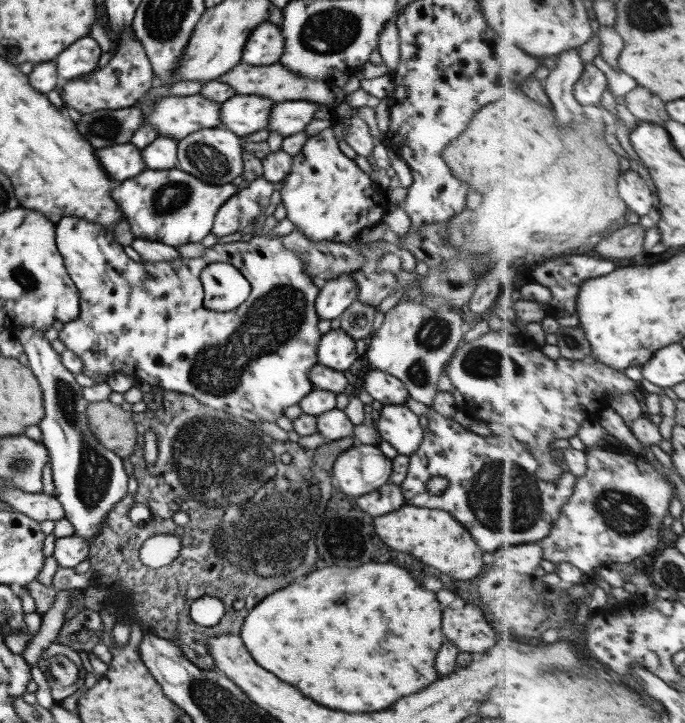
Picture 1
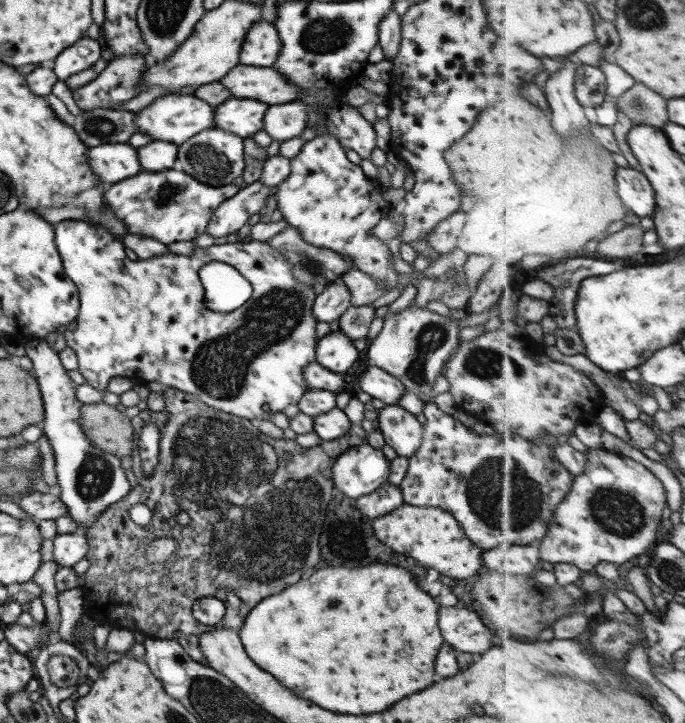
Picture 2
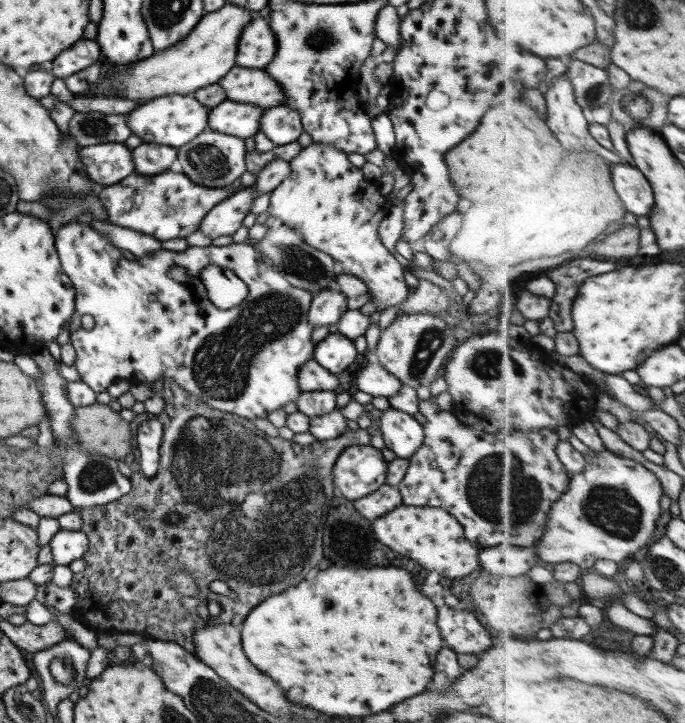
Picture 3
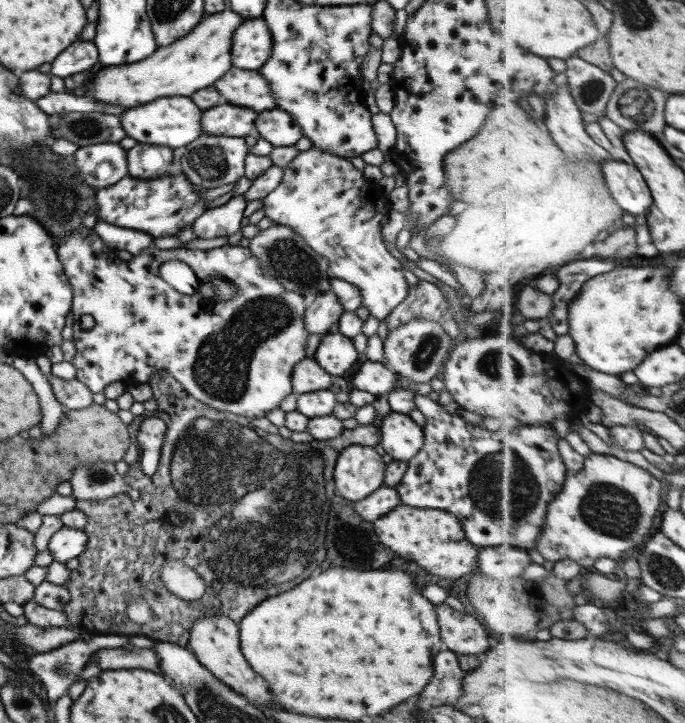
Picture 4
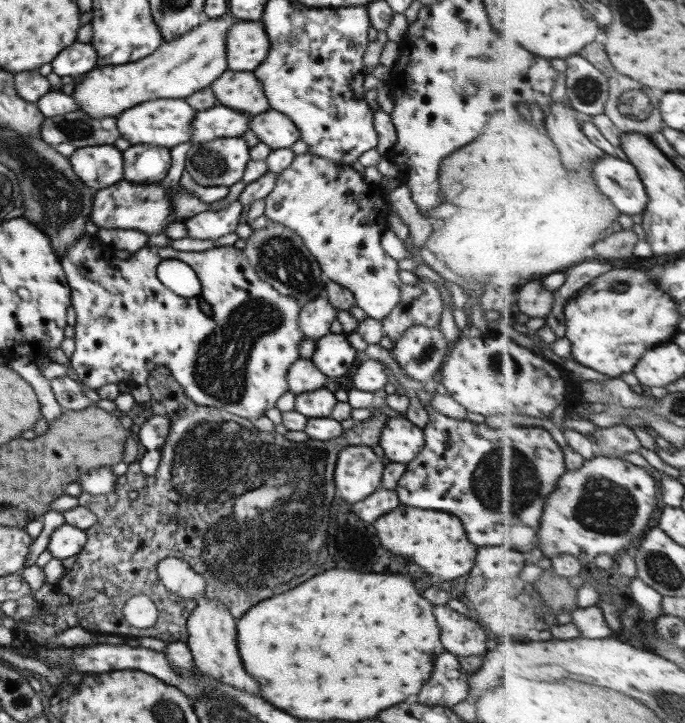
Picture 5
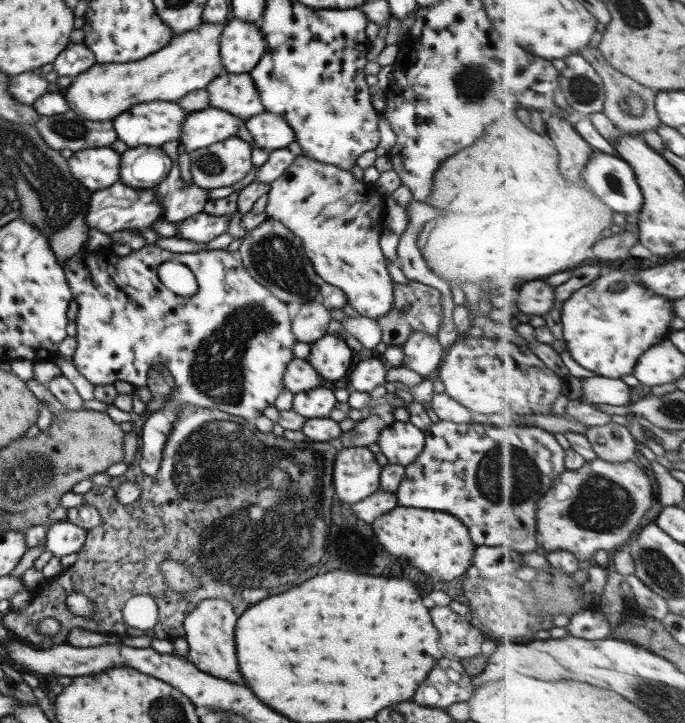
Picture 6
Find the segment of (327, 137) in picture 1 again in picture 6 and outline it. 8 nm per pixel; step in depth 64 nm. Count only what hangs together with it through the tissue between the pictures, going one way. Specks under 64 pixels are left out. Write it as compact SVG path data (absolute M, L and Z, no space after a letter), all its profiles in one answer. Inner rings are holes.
M301 154L295 156L293 163L286 168L285 172L269 184L267 205L264 209L267 218L279 221L295 236L321 281L341 290L346 305L357 312L357 315L371 319L387 313L393 301L393 280L389 278L389 270L385 268L387 258L379 248L380 234L384 230L387 198L381 193L380 189L377 190L377 185L371 186L357 181L350 171L314 162L313 158Z

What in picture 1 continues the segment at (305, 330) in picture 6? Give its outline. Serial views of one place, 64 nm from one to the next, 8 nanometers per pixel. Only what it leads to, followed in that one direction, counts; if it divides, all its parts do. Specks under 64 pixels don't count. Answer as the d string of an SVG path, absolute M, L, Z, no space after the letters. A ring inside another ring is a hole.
M351 273L325 281L314 301L314 310L319 320L333 320L345 311L356 298L357 286Z

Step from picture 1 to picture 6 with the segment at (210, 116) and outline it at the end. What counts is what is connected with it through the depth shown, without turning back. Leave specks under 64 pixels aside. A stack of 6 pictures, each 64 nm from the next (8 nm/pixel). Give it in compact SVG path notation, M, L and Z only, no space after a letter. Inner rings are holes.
M143 102L137 106L131 106L127 112L121 112L117 118L113 118L113 130L117 134L117 138L127 146L127 148L135 148L139 145L147 145L151 147L161 147L164 142L177 140L181 135L181 121L185 119L187 112L183 110L183 106L179 106L177 102Z

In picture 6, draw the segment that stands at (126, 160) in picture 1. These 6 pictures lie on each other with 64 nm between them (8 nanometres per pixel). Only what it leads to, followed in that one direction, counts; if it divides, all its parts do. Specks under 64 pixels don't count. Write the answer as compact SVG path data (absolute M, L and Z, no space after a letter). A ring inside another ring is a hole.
M109 147L77 150L66 164L69 173L87 191L105 189L118 181L119 154Z

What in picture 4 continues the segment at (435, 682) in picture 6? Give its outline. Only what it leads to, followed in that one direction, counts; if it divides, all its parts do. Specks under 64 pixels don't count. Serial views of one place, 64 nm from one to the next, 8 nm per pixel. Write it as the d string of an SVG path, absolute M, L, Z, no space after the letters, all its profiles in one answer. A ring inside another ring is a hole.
M439 652L433 658L433 676L429 684L423 688L419 698L429 698L437 700L435 704L453 705L455 698L461 696L462 682L461 678L466 676L455 660L453 652Z

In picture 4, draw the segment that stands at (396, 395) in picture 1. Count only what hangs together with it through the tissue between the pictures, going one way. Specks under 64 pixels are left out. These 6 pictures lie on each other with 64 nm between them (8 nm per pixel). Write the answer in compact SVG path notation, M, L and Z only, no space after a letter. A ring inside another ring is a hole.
M364 361L355 374L349 376L350 387L378 396L397 388L393 372L378 361Z

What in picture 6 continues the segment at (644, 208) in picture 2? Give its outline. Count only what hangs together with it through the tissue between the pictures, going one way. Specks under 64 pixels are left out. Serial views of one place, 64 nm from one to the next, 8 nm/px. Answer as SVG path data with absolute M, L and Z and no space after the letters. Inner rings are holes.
M597 149L589 163L582 172L584 182L590 187L590 190L603 202L606 206L612 208L618 218L631 212L640 212L641 206L644 204L644 194L637 181L636 172L633 168L620 156L607 154Z

